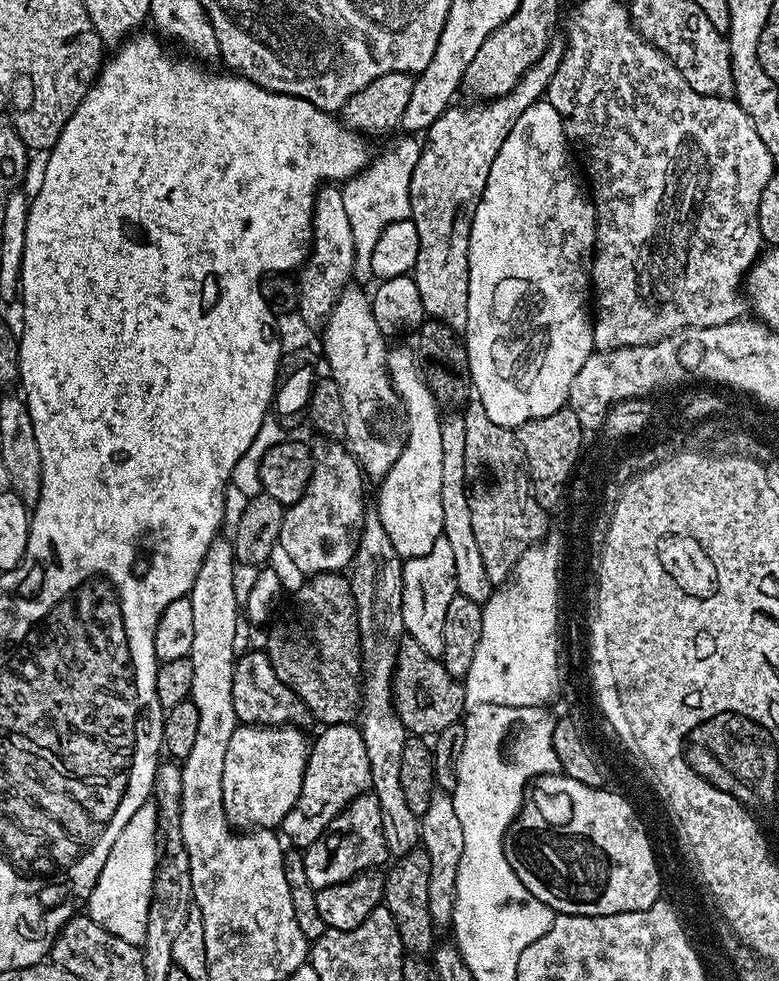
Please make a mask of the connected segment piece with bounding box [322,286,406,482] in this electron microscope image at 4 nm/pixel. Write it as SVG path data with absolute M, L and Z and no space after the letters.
M349 286L338 298L338 302L332 307L326 323L323 325L324 332L324 356L328 359L328 368L331 379L336 381L338 390L342 390L342 410L346 410L346 447L352 453L354 459L360 464L360 471L365 477L374 478L379 482L394 466L398 460L398 454L404 449L406 435L405 425L402 423L402 405L399 396L396 395L392 378L388 375L388 350L389 341L378 330L378 322L374 322L372 313L372 301L369 293L360 286Z

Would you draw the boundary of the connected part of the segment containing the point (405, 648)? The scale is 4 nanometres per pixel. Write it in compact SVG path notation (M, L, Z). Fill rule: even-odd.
M405 635L396 657L396 675L392 685L392 703L405 729L416 738L432 738L446 726L457 723L465 715L464 686L444 668L443 660L426 654L414 638Z

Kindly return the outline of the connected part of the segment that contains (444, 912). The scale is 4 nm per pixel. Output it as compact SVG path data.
M435 791L430 798L430 810L420 817L420 844L430 854L430 918L437 929L444 930L452 923L454 898L458 884L458 862L462 862L462 825L454 810L451 795Z

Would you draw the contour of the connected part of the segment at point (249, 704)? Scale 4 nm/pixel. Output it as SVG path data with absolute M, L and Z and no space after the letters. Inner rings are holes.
M267 651L248 652L239 657L232 666L232 693L234 694L234 714L237 721L244 726L295 726L307 729L314 717L308 711L306 702L274 674Z

